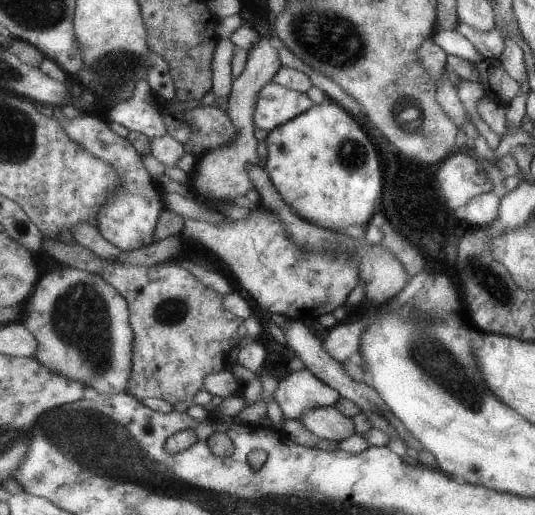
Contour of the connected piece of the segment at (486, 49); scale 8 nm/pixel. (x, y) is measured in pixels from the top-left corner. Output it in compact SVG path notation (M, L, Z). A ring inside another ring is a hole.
M458 22L454 29L474 46L482 59L498 59L504 50L503 36L496 27L487 31L479 31L472 26Z

